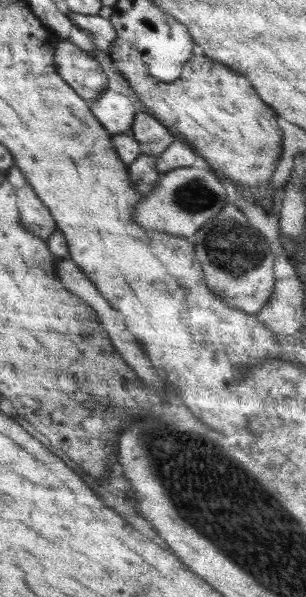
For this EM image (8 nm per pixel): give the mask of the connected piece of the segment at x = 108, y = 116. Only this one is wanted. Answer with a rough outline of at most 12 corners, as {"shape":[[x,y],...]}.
{"shape":[[106,88],[88,105],[108,134],[130,133],[136,110]]}

